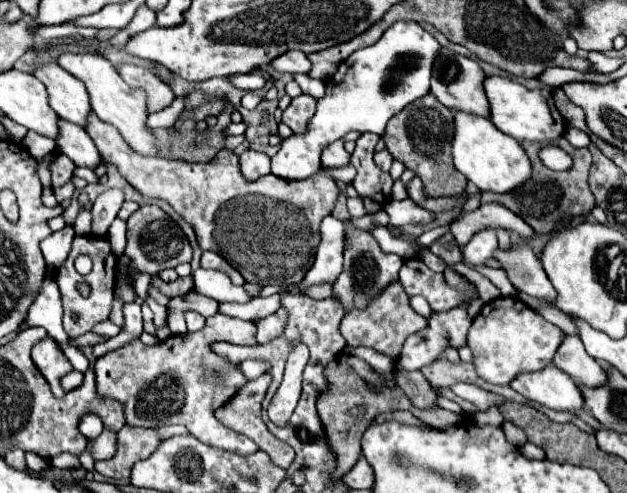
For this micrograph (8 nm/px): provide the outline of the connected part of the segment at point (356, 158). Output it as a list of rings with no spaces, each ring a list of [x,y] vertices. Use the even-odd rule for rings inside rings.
[[[365,133],[357,139],[357,153],[351,153],[351,165],[357,169],[353,187],[361,197],[371,197],[373,201],[385,203],[391,197],[393,179],[389,173],[381,171],[373,161],[377,141],[379,137],[373,133]]]

